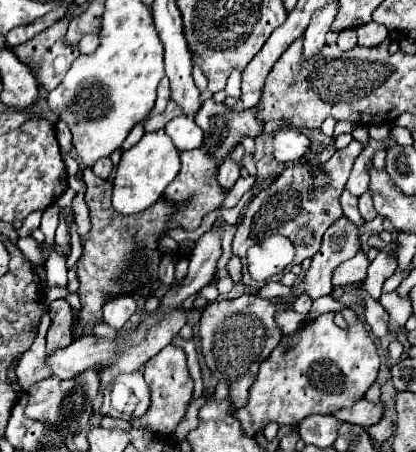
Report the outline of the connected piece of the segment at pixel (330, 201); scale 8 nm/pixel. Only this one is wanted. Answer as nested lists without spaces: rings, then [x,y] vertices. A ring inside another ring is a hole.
[[[351,140],[351,144],[343,150],[337,150],[325,164],[321,164],[321,172],[325,172],[329,178],[331,178],[331,184],[323,190],[315,190],[311,184],[313,184],[313,176],[309,170],[309,164],[307,162],[297,162],[289,168],[285,168],[277,180],[261,190],[251,202],[249,202],[249,208],[245,210],[243,214],[243,222],[237,226],[237,232],[235,232],[235,238],[233,238],[233,254],[241,258],[243,265],[242,283],[252,288],[260,289],[264,284],[268,282],[279,281],[279,274],[271,277],[270,280],[258,282],[253,280],[247,270],[246,253],[249,247],[253,246],[259,238],[265,238],[269,234],[283,234],[287,236],[293,244],[295,244],[295,264],[303,262],[305,258],[313,258],[319,248],[321,248],[321,238],[325,234],[325,230],[335,224],[335,220],[339,220],[343,216],[343,210],[339,206],[339,192],[343,190],[343,184],[347,182],[349,178],[349,172],[353,168],[353,162],[355,158],[361,154],[363,150],[363,144],[357,142],[357,140]],[[303,194],[309,198],[309,202],[305,202],[307,198],[303,198]]]

